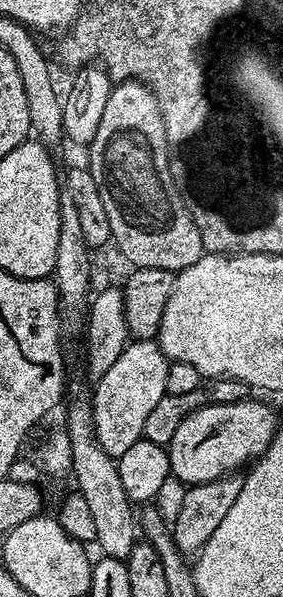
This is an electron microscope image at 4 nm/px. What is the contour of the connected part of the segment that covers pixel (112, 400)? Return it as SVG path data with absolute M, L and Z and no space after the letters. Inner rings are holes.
M130 340L123 355L92 386L93 422L99 447L114 459L121 457L137 441L143 438L143 423L147 415L167 393L167 375L171 362L163 355L156 340Z

